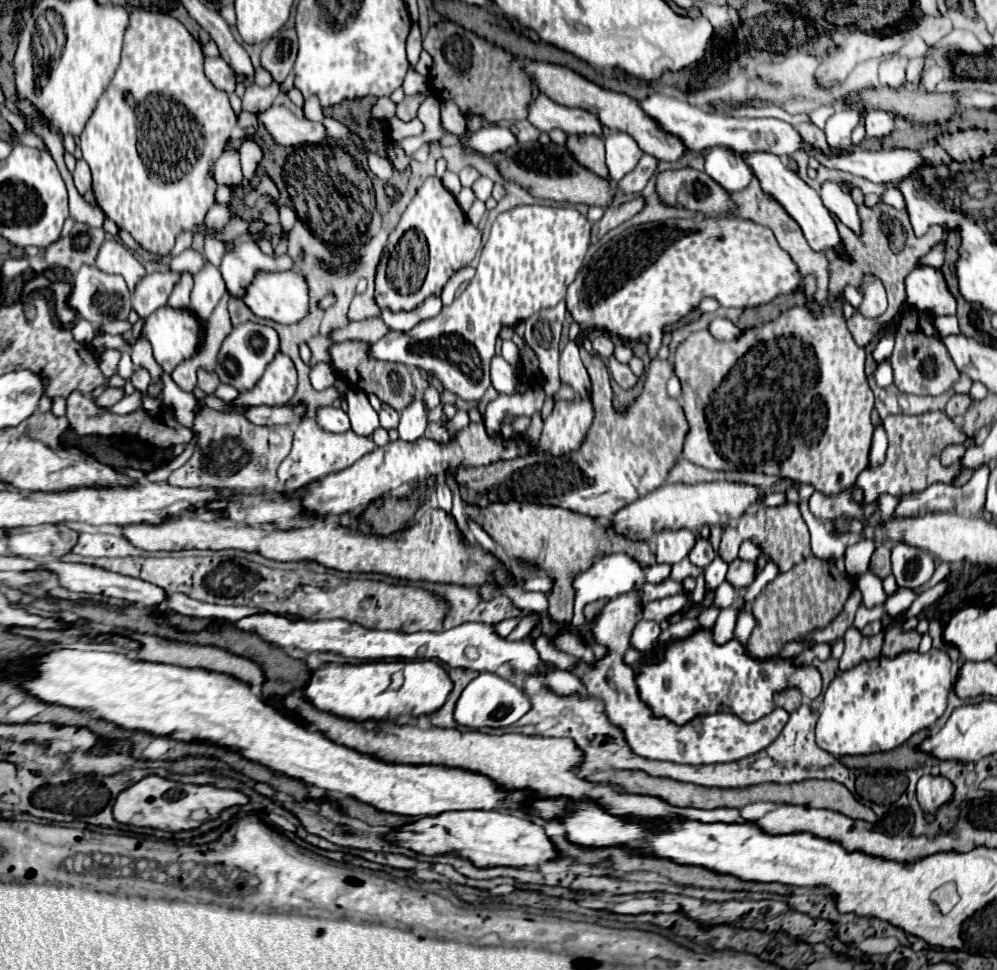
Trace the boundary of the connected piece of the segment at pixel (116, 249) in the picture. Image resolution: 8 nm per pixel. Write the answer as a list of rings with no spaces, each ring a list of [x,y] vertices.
[[[115,238],[105,240],[105,244],[99,250],[97,262],[95,266],[107,274],[121,274],[129,286],[129,290],[135,290],[135,284],[139,284],[139,280],[143,276],[147,276],[147,270],[143,268],[143,264],[133,256],[131,250],[127,250],[121,242],[117,242]]]

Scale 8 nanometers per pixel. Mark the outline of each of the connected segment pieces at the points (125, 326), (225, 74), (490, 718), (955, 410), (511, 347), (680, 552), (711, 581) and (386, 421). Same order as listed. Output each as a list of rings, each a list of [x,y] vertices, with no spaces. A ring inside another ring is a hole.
[[[111,320],[109,323],[101,325],[99,332],[122,335],[125,334],[127,330],[131,330],[131,328],[133,328],[133,324],[131,324],[129,320]]]
[[[217,56],[217,58],[205,58],[205,74],[213,82],[215,88],[225,90],[227,94],[235,92],[235,86],[237,86],[235,70],[221,56]]]
[[[481,672],[475,680],[471,680],[465,690],[461,692],[457,706],[455,706],[455,720],[461,726],[479,730],[479,728],[505,728],[515,724],[521,716],[525,716],[531,710],[531,702],[527,694],[517,688],[513,682],[491,674],[491,672]]]
[[[955,394],[949,402],[947,402],[947,408],[945,412],[951,416],[951,418],[959,418],[963,416],[963,412],[967,412],[967,408],[971,406],[971,396],[969,394]]]
[[[505,340],[505,342],[503,342],[503,358],[505,358],[511,366],[515,366],[515,364],[519,362],[519,348],[513,344],[512,340]]]
[[[665,528],[659,532],[659,542],[657,542],[657,562],[665,564],[675,564],[683,560],[695,544],[695,534],[691,530],[669,530]]]
[[[717,556],[717,558],[705,568],[705,586],[707,586],[707,588],[717,588],[717,586],[725,580],[727,568],[729,568],[729,564],[727,564],[723,558]]]
[[[383,404],[383,410],[379,412],[379,418],[381,418],[381,426],[387,428],[387,430],[399,426],[399,414],[391,406],[387,406],[387,404]]]

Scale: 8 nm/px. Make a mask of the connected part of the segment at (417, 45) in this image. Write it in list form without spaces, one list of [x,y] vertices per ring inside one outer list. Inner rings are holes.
[[[413,24],[411,32],[409,32],[409,38],[407,38],[407,58],[409,58],[411,68],[415,68],[415,66],[417,66],[421,50],[423,50],[423,46],[421,46],[421,34],[419,34],[419,26],[417,26],[417,24]]]

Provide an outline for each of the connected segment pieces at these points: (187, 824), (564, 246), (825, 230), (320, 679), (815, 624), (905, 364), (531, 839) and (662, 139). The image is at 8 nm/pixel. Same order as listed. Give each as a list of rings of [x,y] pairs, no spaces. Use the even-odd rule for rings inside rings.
[[[149,774],[143,780],[131,784],[125,788],[113,804],[113,816],[121,824],[133,824],[133,826],[147,826],[147,828],[159,828],[159,830],[169,830],[169,832],[179,832],[179,830],[191,830],[197,828],[199,822],[191,818],[191,812],[203,808],[207,810],[213,818],[229,806],[237,804],[247,804],[249,798],[233,788],[217,788],[211,784],[183,784],[183,782],[173,782],[167,778],[161,778],[157,774]]]
[[[519,206],[515,210],[503,212],[493,222],[489,240],[481,252],[475,278],[463,290],[451,306],[445,306],[443,312],[435,318],[419,322],[409,334],[391,330],[377,344],[371,344],[367,354],[377,360],[401,362],[407,366],[417,366],[433,372],[443,388],[461,396],[467,402],[479,402],[489,382],[489,362],[495,354],[495,340],[501,326],[515,326],[519,320],[527,320],[531,314],[541,308],[551,308],[565,298],[569,284],[575,280],[587,248],[591,244],[591,222],[577,208],[563,206]]]
[[[747,152],[747,156],[743,156],[743,160],[747,162],[747,166],[753,170],[753,174],[757,176],[763,192],[767,192],[767,196],[771,196],[803,230],[805,240],[809,242],[809,246],[815,252],[823,252],[823,254],[835,254],[847,262],[853,262],[843,248],[843,240],[839,236],[839,230],[835,226],[835,220],[831,216],[831,212],[825,208],[821,196],[817,190],[813,190],[809,184],[805,184],[793,170],[789,170],[783,160],[779,156],[771,156],[771,152]]]
[[[375,660],[363,664],[335,664],[327,662],[321,668],[311,670],[309,684],[301,688],[305,700],[309,700],[315,708],[333,712],[343,718],[351,720],[383,720],[395,716],[425,716],[439,710],[449,692],[453,682],[445,668],[433,660]],[[395,672],[403,672],[403,686],[391,688],[391,676]]]
[[[807,556],[801,564],[769,582],[765,592],[755,600],[753,614],[757,618],[757,626],[747,642],[749,654],[755,658],[775,656],[783,644],[801,640],[811,630],[825,628],[843,610],[847,596],[849,582],[833,568],[833,564],[825,564],[825,560]]]
[[[907,310],[901,316],[891,364],[893,364],[893,376],[895,376],[893,382],[903,394],[939,396],[947,392],[953,386],[953,382],[959,378],[959,370],[955,368],[951,356],[947,356],[947,348],[943,348],[929,312]]]
[[[461,810],[445,812],[435,818],[419,818],[413,824],[401,826],[399,842],[419,854],[435,856],[457,850],[475,866],[537,866],[557,860],[557,850],[543,828],[525,816],[499,810]]]
[[[531,62],[527,66],[527,72],[533,78],[533,84],[539,86],[539,90],[545,96],[549,96],[553,102],[569,106],[569,108],[587,108],[587,112],[599,116],[603,126],[607,126],[609,130],[623,130],[623,132],[631,134],[643,152],[655,156],[659,160],[679,162],[683,158],[683,154],[689,152],[689,148],[683,148],[683,144],[679,144],[679,140],[675,140],[675,136],[667,136],[667,132],[659,132],[659,128],[655,128],[655,120],[647,120],[647,116],[643,116],[643,112],[639,112],[639,100],[635,100],[627,94],[607,90],[607,88],[583,78],[581,74],[573,72],[571,68],[549,64],[549,62]]]

